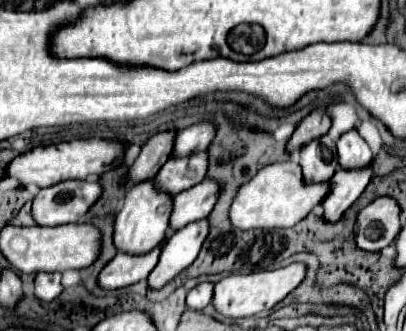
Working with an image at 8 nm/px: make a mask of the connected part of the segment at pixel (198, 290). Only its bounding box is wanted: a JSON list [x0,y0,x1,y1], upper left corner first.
[187,282,213,310]

